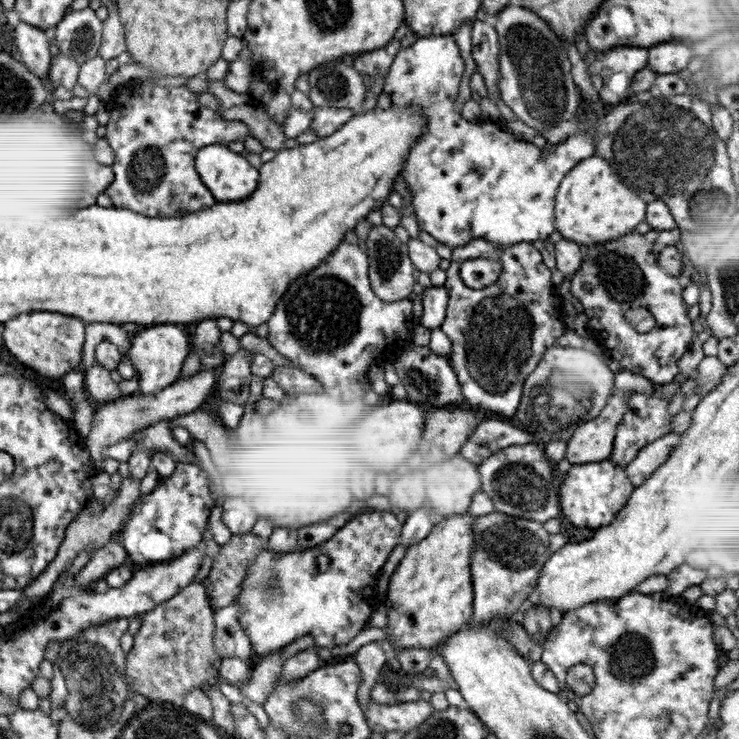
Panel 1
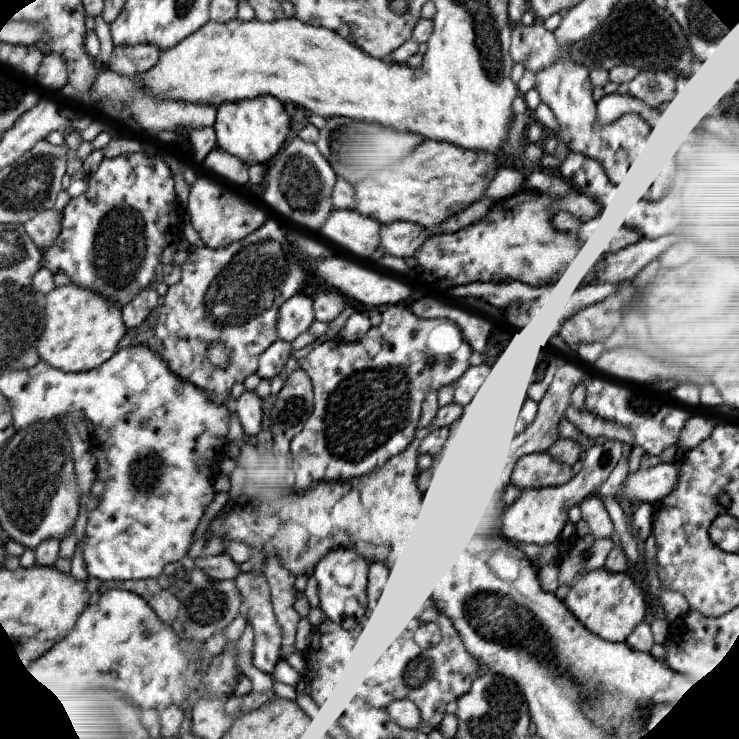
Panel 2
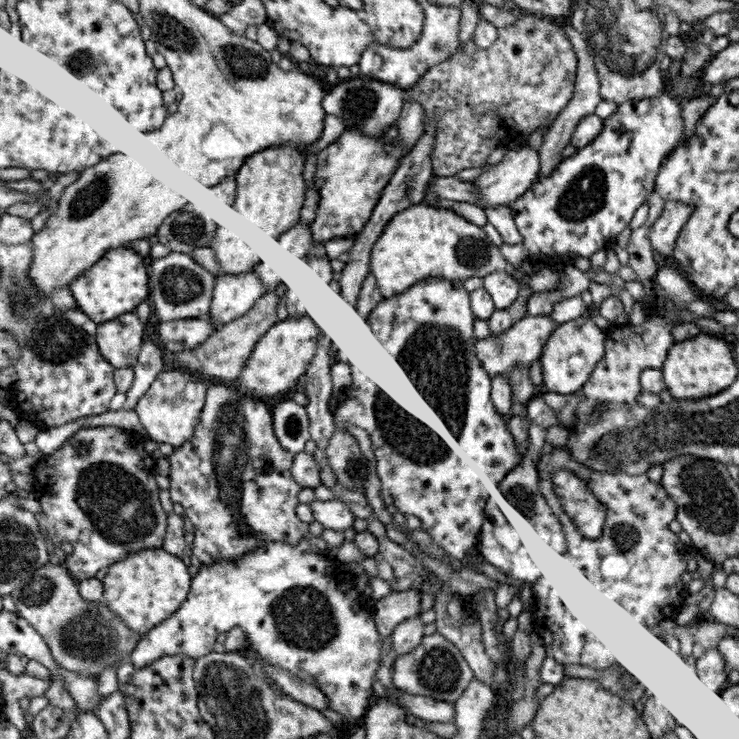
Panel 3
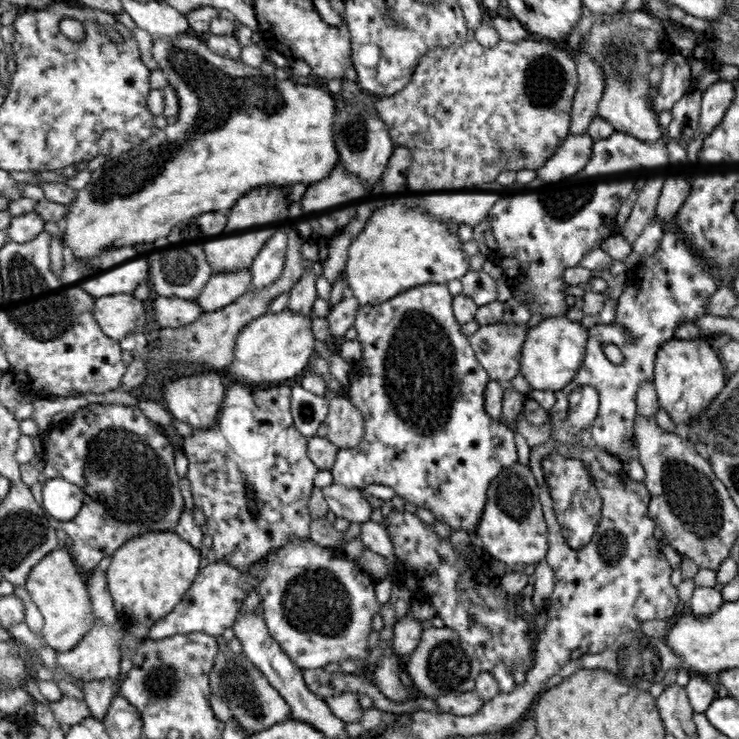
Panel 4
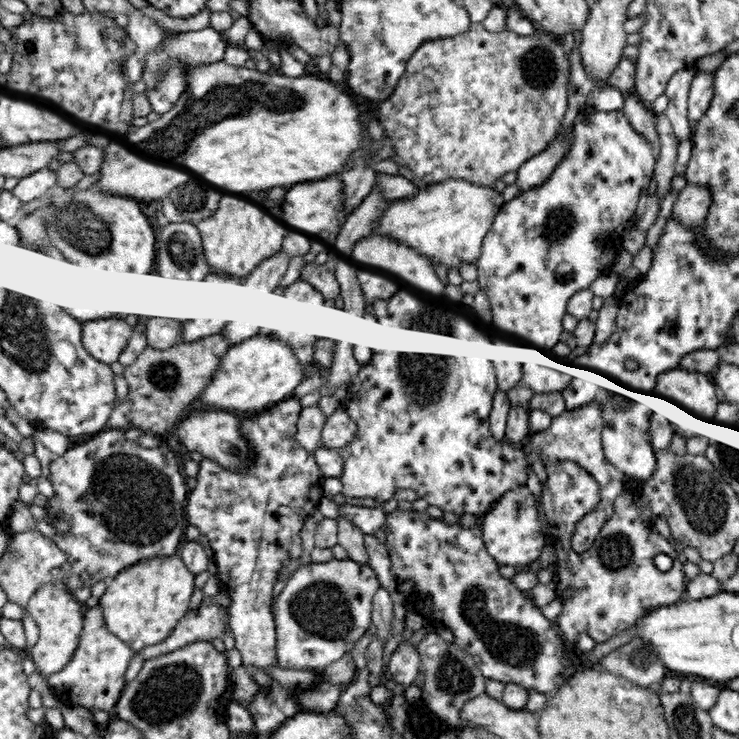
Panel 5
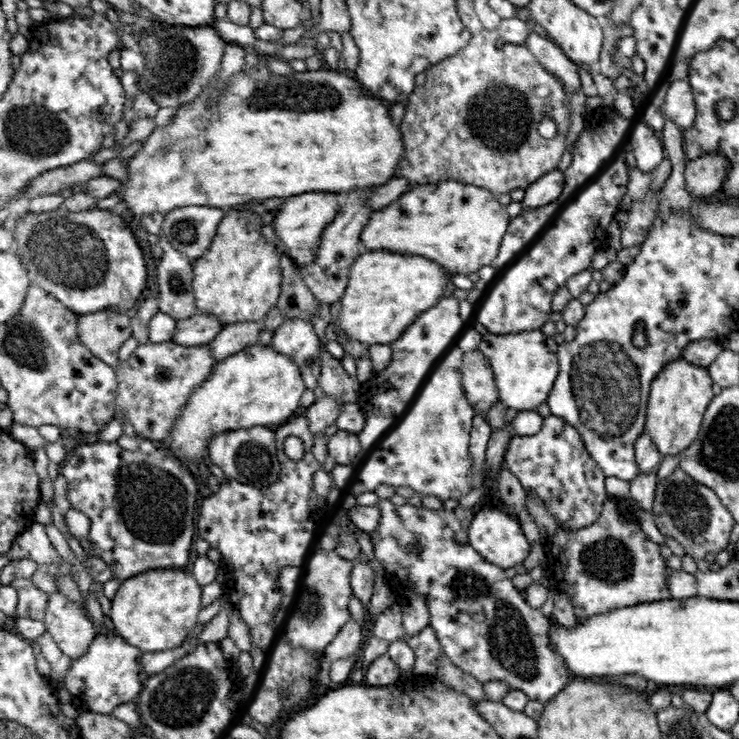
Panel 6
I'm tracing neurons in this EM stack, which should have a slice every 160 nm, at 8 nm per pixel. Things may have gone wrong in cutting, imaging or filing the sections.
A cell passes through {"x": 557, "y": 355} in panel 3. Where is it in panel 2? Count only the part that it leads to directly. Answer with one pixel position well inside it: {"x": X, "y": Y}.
{"x": 541, "y": 517}

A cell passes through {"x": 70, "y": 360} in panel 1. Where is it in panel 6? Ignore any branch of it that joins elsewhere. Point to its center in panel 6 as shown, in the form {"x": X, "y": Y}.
{"x": 678, "y": 395}

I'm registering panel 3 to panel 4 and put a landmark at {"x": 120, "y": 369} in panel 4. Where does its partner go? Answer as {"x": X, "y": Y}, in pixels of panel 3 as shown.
{"x": 110, "y": 397}

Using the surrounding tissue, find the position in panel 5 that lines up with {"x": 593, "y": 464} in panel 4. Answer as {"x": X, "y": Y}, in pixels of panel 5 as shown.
{"x": 600, "y": 466}

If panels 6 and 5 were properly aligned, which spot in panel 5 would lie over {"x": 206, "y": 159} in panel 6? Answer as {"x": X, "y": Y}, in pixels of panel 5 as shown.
{"x": 196, "y": 160}

